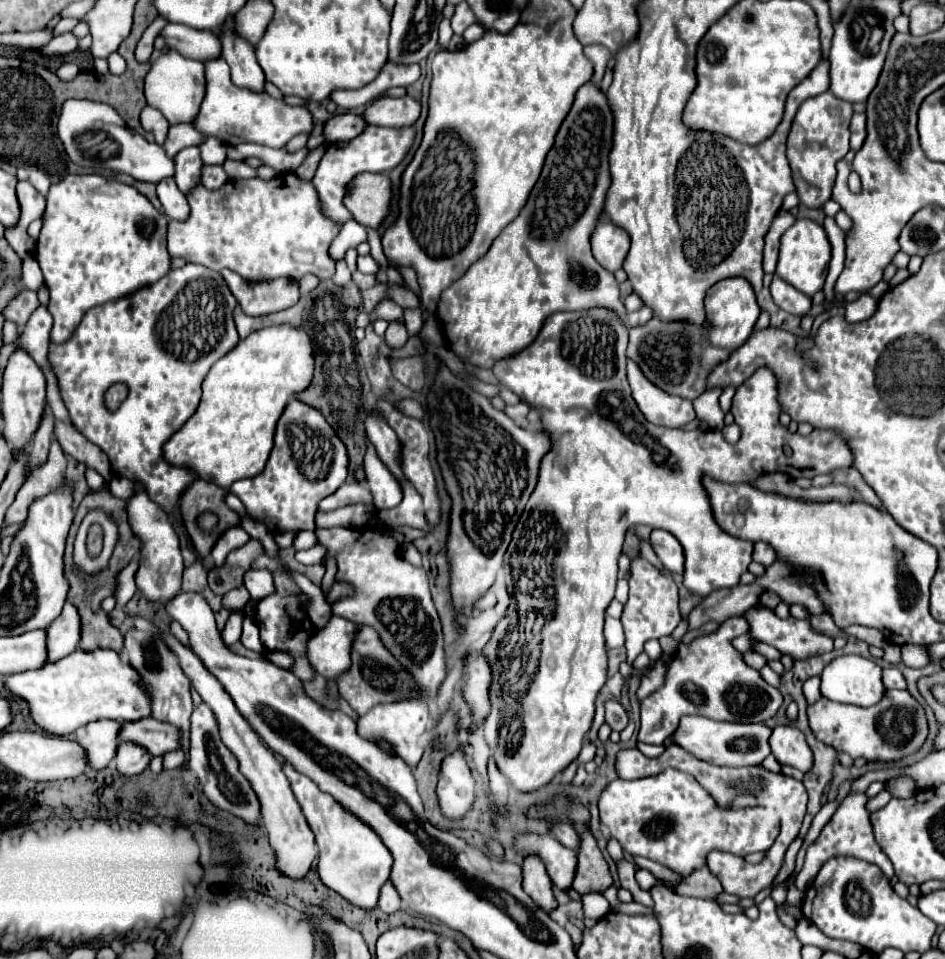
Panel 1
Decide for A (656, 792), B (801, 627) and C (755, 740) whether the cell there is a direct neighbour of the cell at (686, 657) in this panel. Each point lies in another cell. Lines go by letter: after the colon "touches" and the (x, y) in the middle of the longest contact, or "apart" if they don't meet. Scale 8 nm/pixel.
A: apart
B: touches (746, 622)
C: touches (715, 719)

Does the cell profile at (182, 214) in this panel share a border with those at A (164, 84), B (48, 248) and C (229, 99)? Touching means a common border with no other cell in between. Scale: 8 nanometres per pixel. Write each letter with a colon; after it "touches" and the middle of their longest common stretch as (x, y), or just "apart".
A: apart
B: touches (164, 215)
C: apart

